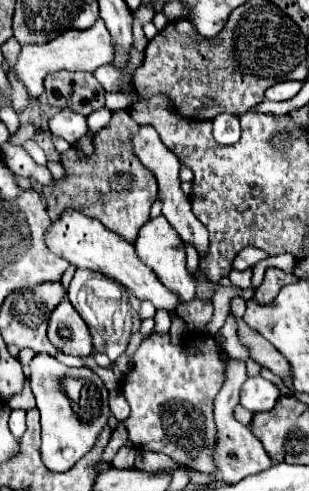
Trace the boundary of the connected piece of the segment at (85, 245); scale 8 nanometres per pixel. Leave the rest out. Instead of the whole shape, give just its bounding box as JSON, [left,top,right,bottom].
[46,210,180,314]

